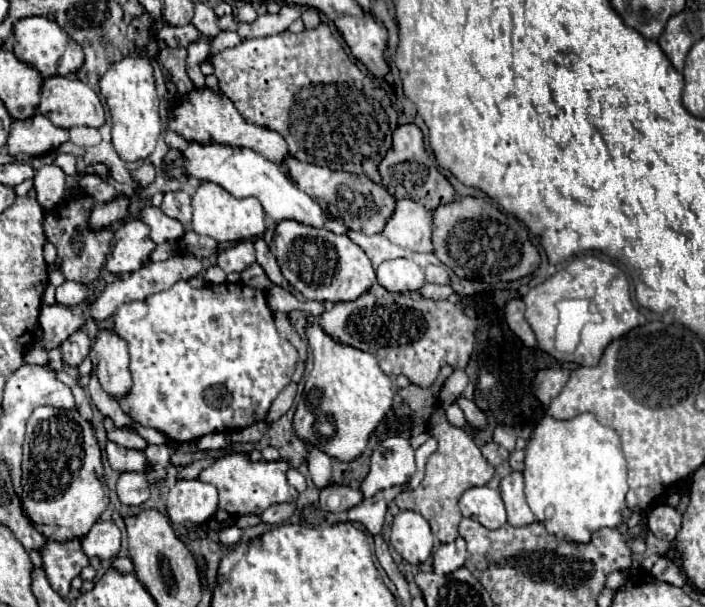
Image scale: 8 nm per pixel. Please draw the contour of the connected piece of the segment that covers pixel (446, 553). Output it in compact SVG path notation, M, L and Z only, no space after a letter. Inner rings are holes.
M461 537L455 539L453 543L445 543L433 553L433 571L435 573L453 573L455 569L463 567L465 555L467 555L465 541Z

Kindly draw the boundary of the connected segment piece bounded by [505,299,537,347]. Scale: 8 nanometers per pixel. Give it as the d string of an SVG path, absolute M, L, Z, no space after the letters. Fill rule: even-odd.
M513 299L505 307L505 319L509 329L527 345L527 347L537 347L537 339L533 335L531 325L525 321L525 303L521 299Z

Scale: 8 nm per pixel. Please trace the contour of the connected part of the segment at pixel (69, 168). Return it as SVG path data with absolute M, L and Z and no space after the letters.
M59 154L57 155L54 164L61 167L66 175L76 176L78 175L78 171L74 165L74 156L70 154Z

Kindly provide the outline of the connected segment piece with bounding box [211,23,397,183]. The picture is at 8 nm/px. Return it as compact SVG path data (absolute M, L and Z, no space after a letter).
M321 23L319 27L305 29L297 35L283 31L271 37L245 39L237 47L215 55L211 63L215 68L215 77L219 79L221 93L227 93L247 121L283 135L289 155L313 165L367 175L375 183L381 181L377 165L391 147L391 135L397 127L397 113L389 95L377 87L373 79L367 79L367 75L347 57L329 25Z

